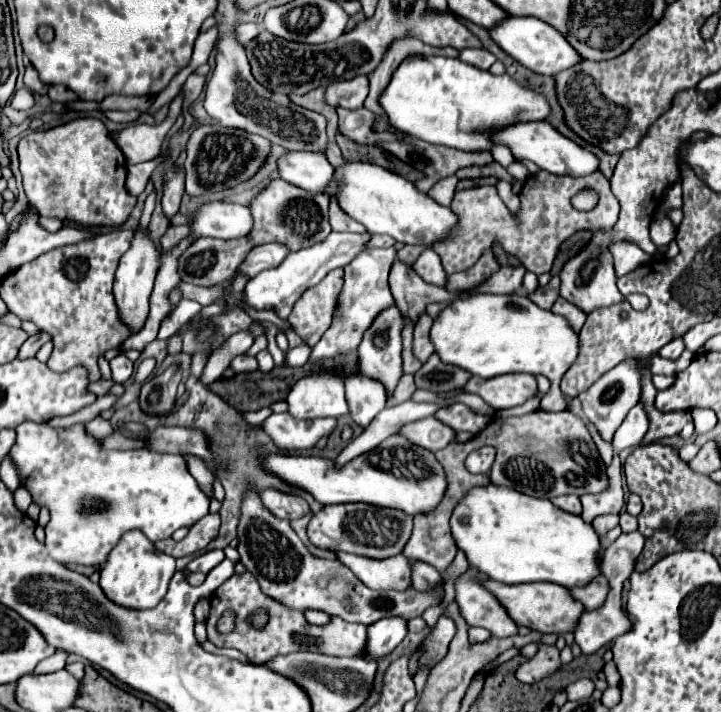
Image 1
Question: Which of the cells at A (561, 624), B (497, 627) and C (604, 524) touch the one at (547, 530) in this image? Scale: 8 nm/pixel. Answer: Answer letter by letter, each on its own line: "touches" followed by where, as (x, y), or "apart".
A: touches (528, 582)
B: touches (479, 572)
C: touches (598, 537)

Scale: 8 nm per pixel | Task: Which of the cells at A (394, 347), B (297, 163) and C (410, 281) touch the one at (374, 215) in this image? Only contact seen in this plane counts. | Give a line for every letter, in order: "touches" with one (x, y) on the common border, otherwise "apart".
A: apart
B: touches (330, 180)
C: apart

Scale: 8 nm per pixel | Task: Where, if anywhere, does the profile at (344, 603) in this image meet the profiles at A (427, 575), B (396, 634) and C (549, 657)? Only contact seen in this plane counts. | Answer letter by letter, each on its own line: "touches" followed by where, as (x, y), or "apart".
A: touches (425, 591)
B: touches (388, 618)
C: apart

